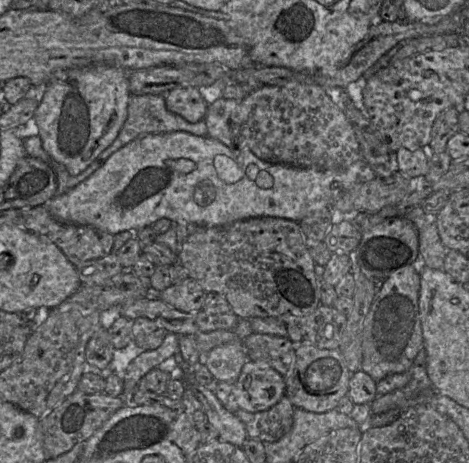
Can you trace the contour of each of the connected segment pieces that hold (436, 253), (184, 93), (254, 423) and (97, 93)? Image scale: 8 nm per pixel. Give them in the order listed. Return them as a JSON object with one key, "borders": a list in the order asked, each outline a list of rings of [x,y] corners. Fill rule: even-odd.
{"borders":[[[[416,206],[405,216],[417,229],[419,236],[419,253],[426,266],[443,270],[444,261],[449,250],[441,241],[437,228],[437,215],[426,213]]],[[[177,87],[165,94],[168,111],[179,115],[190,123],[204,120],[208,104],[196,87]]],[[[286,395],[270,409],[250,413],[232,405],[232,411],[244,424],[248,438],[275,442],[288,433],[293,426],[295,407]]],[[[99,63],[56,71],[47,84],[34,119],[43,149],[51,159],[63,164],[71,176],[82,173],[116,139],[127,119],[128,71]]]]}

